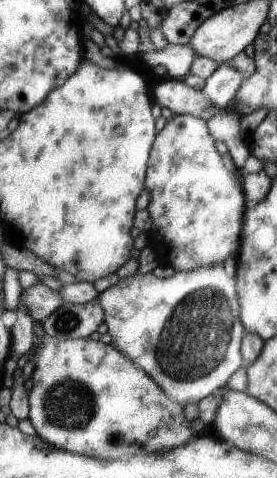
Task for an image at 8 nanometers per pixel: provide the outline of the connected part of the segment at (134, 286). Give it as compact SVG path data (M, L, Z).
M229 258L227 264L176 271L165 279L156 278L151 273L137 273L98 294L104 308L104 323L112 338L110 345L151 376L157 386L180 406L195 405L209 397L227 385L231 376L243 367L243 341L247 332L240 316L236 269L233 258Z

